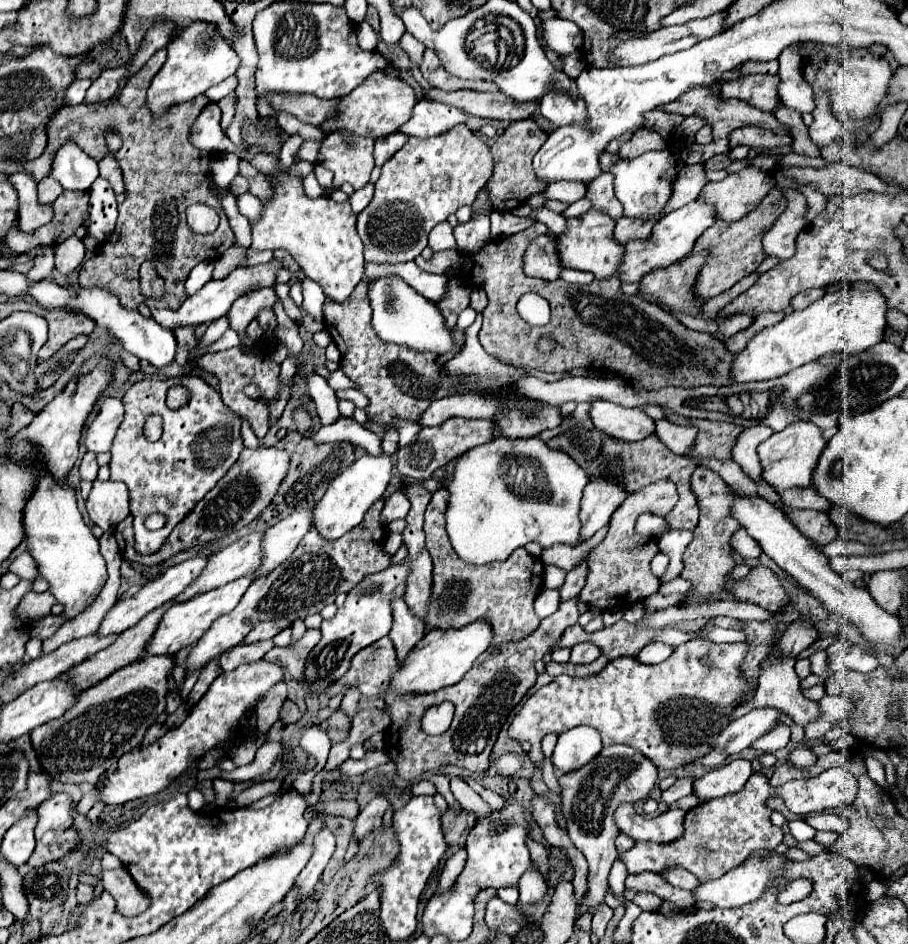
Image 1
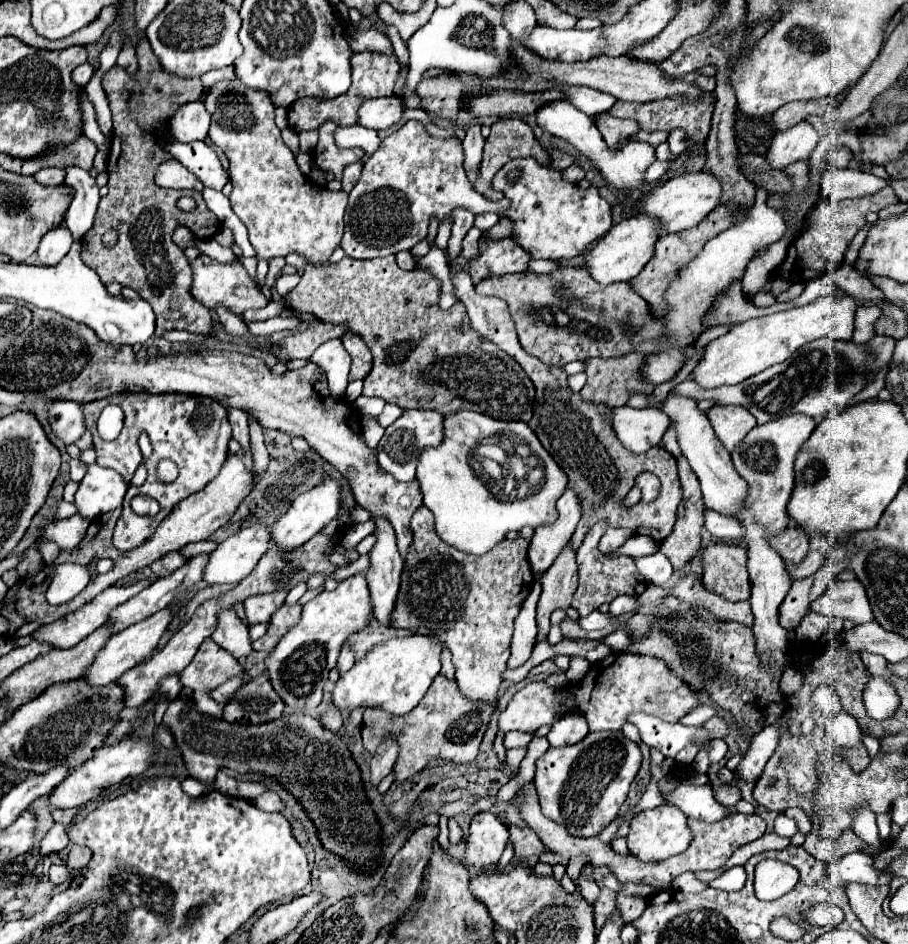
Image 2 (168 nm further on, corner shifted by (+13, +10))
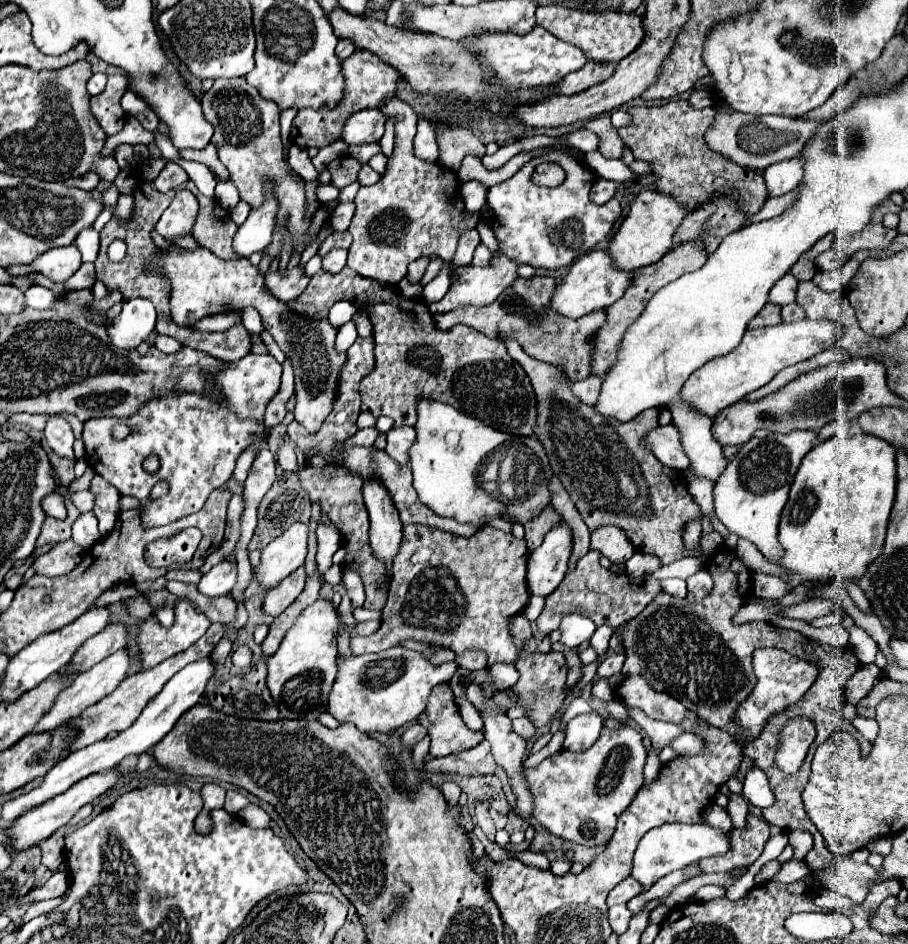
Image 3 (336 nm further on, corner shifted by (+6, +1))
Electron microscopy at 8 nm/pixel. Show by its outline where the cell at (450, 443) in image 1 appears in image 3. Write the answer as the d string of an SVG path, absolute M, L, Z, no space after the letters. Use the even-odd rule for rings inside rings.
M405 425L405 427L393 427L389 431L389 443L385 447L387 455L401 467L409 463L409 449L415 441L415 429Z

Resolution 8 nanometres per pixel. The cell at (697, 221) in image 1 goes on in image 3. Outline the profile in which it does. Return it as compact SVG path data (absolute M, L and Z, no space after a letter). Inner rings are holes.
M603 249L589 251L587 255L583 255L581 259L577 259L571 265L571 271L563 277L563 281L559 283L559 287L551 299L551 307L565 317L579 319L589 311L609 307L617 299L621 299L621 295L625 295L627 287L633 283L633 277L635 277L635 271L617 269L613 263L613 257L607 251L603 251Z

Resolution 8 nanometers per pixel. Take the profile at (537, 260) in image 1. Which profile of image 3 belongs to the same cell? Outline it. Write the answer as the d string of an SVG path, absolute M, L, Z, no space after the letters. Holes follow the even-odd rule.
M481 219L481 223L477 225L477 231L481 235L481 241L489 247L489 251L493 255L489 265L485 265L485 267L461 267L457 271L457 279L451 283L447 295L439 303L429 303L429 311L433 311L433 313L447 313L447 311L451 311L455 307L463 307L463 305L487 305L493 299L497 299L507 287L511 287L515 283L515 279L519 277L517 275L517 267L519 267L517 261L509 259L497 247L497 237L495 237L495 233L491 229L491 221Z

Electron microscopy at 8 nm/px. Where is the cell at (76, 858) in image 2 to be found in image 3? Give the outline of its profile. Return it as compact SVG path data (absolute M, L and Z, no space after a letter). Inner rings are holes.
M65 895L55 897L55 899L47 899L47 901L37 901L37 903L33 903L33 905L27 909L27 913L25 913L25 917L23 917L23 923L31 921L33 917L39 917L39 915L43 915L43 913L49 913L49 911L55 909L57 903L61 903L63 899L65 899Z

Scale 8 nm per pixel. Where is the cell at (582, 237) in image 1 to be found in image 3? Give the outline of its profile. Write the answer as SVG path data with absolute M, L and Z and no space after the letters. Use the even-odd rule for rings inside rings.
M549 151L525 163L511 179L489 187L487 203L495 211L493 231L497 235L501 251L515 259L517 263L529 263L537 269L563 269L575 259L603 243L613 231L615 221L621 217L621 205L617 199L609 199L597 205L589 199L589 191L595 175L581 161L571 159L565 153ZM537 163L557 163L565 169L565 181L555 187L537 187L531 183L533 165Z

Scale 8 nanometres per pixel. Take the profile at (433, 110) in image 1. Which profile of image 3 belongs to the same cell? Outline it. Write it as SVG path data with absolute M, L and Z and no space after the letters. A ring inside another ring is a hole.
M359 111L357 115L351 115L345 123L345 131L341 135L343 141L349 145L355 143L373 143L379 141L385 133L385 113L383 111Z

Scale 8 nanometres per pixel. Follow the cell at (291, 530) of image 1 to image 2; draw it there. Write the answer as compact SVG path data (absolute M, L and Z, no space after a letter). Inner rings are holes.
M254 524L220 542L210 554L202 580L208 584L238 584L246 578L258 560L270 548L270 530L266 526Z

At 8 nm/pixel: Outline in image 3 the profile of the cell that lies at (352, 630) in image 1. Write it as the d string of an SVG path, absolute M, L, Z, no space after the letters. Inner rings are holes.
M319 599L289 629L277 653L267 659L267 687L285 719L319 719L327 711L329 691L337 675L337 635L343 625L337 607Z

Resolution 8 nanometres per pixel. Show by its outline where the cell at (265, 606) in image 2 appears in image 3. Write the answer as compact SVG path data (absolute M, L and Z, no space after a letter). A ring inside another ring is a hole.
M299 567L287 579L283 579L275 589L269 589L263 599L263 613L277 617L281 615L303 591L305 587L305 567Z

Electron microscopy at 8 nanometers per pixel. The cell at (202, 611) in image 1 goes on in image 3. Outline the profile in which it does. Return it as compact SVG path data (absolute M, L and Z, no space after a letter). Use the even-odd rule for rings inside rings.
M119 649L119 651L115 651L113 655L109 655L105 661L99 661L99 663L97 663L95 667L91 667L89 671L83 671L81 675L77 675L75 681L71 683L71 687L67 687L67 689L57 697L53 709L37 723L37 727L35 727L33 731L37 731L37 733L51 731L53 727L59 727L61 723L79 717L87 707L91 707L91 705L95 705L97 701L101 701L103 697L107 697L107 695L129 675L129 665L131 665L129 649Z

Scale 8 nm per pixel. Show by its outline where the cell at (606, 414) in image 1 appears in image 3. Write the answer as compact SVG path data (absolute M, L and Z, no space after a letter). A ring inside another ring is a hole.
M671 423L659 425L651 431L647 431L643 443L645 443L645 449L651 451L653 457L659 459L663 465L673 467L677 471L683 471L689 467L689 459L683 453L677 429Z

